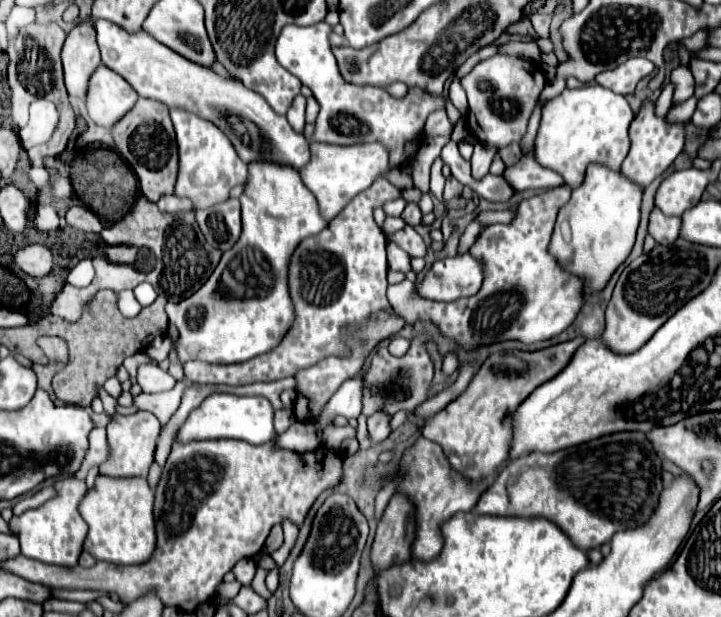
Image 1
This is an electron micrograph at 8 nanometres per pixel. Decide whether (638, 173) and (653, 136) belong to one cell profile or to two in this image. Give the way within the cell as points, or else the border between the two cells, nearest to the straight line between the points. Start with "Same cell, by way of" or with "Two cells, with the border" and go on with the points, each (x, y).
Same cell, by way of (638, 163), (641, 141)

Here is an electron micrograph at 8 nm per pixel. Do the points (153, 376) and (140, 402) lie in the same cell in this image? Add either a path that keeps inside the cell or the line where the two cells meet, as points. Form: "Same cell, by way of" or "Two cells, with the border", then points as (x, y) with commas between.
Two cells, with the border (142, 392), (146, 392), (147, 394), (168, 392), (169, 390), (172, 390), (175, 387), (175, 384), (178, 382)

